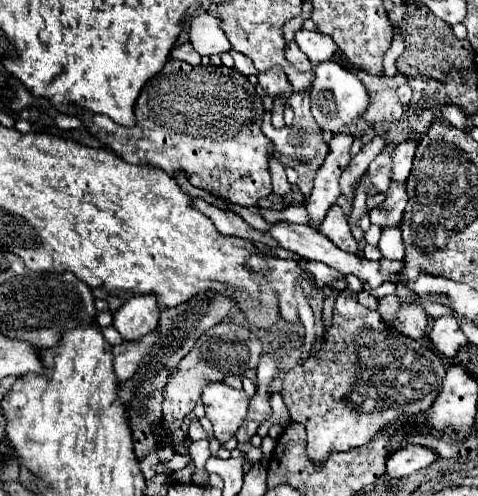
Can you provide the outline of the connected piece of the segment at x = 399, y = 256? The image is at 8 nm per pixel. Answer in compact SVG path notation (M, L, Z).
M386 228L382 230L382 238L378 244L383 258L389 260L402 260L404 258L404 246L402 246L402 234L398 228Z

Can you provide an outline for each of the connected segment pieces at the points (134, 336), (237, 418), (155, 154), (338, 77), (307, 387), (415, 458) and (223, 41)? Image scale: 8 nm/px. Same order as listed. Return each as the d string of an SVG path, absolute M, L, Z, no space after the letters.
M156 294L134 296L114 312L114 326L126 340L138 340L156 330L158 320L160 306L156 302Z
M216 382L202 390L202 404L214 426L214 436L224 444L236 436L242 426L244 416L248 414L250 396L244 390L228 386L226 382Z
M168 60L164 68L142 88L136 102L136 126L124 128L108 118L106 134L98 134L98 126L92 116L82 116L86 130L108 146L118 158L130 164L150 164L166 174L174 174L176 170L184 170L190 178L192 186L214 190L218 196L226 198L238 206L256 206L256 202L268 194L272 194L270 172L268 172L268 156L272 154L272 142L262 134L260 124L264 116L264 106L260 96L254 92L250 80L234 68L226 66L190 66L180 60Z
M322 62L314 68L314 84L312 84L312 116L318 122L320 130L326 130L330 134L342 134L346 126L350 126L356 118L360 118L368 106L370 98L362 82L346 68L342 68L338 62Z
M342 290L326 340L314 356L286 372L282 394L290 410L290 418L302 424L308 432L306 454L310 462L322 466L328 460L328 454L346 452L368 444L386 424L392 424L396 418L414 416L428 410L432 398L436 398L436 390L440 390L444 370L446 364L432 354L424 342L412 342L402 334L396 334L396 330L388 330L376 310L364 308L354 294Z
M410 444L398 452L394 452L388 462L386 462L386 474L394 476L394 478L404 478L410 476L422 468L426 468L428 464L432 464L438 458L438 454L426 446L416 446Z
M200 12L198 16L194 16L190 22L188 34L190 34L190 42L194 50L200 56L214 56L214 54L222 54L230 50L230 42L224 30L220 28L218 18L214 18L212 14Z

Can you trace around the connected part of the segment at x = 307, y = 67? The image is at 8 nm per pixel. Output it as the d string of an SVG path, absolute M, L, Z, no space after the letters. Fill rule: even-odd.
M294 42L286 44L286 60L288 60L296 70L300 70L300 72L310 72L310 70L312 70L312 62L308 60L308 56L302 54L302 50L300 50Z

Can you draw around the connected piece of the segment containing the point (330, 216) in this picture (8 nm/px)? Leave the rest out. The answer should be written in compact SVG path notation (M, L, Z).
M334 204L328 210L328 214L326 214L326 218L324 218L324 222L320 224L318 230L324 236L328 236L342 250L348 250L350 254L354 254L358 250L358 242L354 240L354 236L350 232L350 226L346 222L346 216L344 216L344 212L338 204Z

